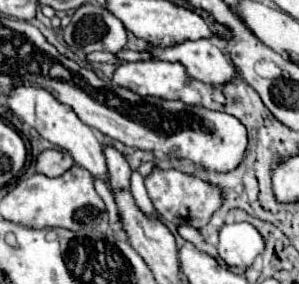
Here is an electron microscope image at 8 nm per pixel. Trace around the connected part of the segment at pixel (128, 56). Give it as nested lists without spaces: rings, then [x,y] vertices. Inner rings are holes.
[[[124,49],[122,53],[118,53],[118,57],[120,57],[120,61],[140,61],[140,59],[154,61],[154,57],[152,57],[152,53],[148,49],[144,49],[144,51],[128,51],[128,49]]]

